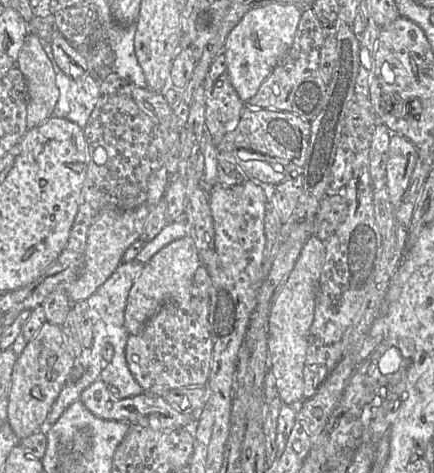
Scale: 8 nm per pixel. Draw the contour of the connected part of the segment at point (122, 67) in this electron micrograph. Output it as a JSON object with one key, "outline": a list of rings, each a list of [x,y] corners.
{"outline":[[[113,22],[108,28],[103,28],[103,39],[114,54],[112,71],[137,87],[147,88],[144,72],[134,51],[135,32],[135,23],[123,27]]]}

